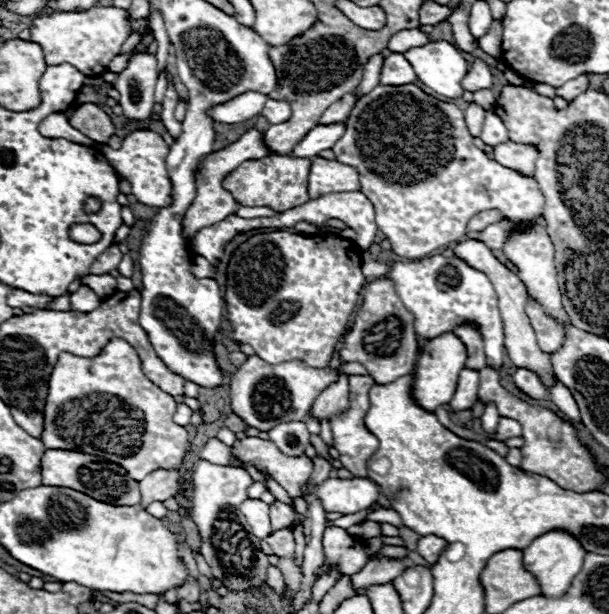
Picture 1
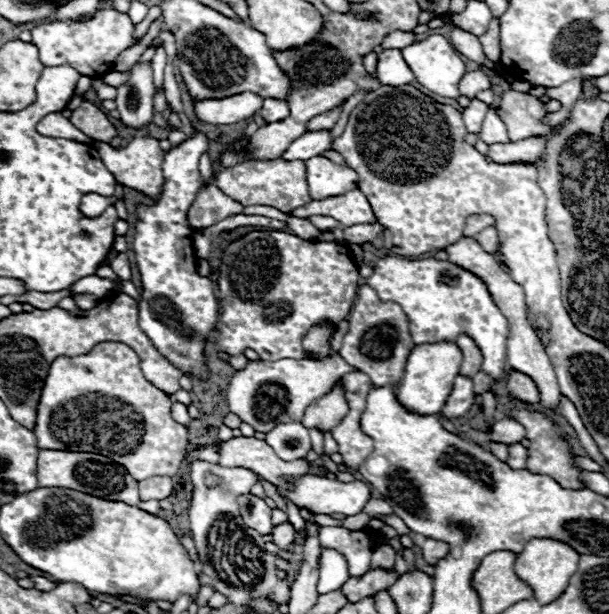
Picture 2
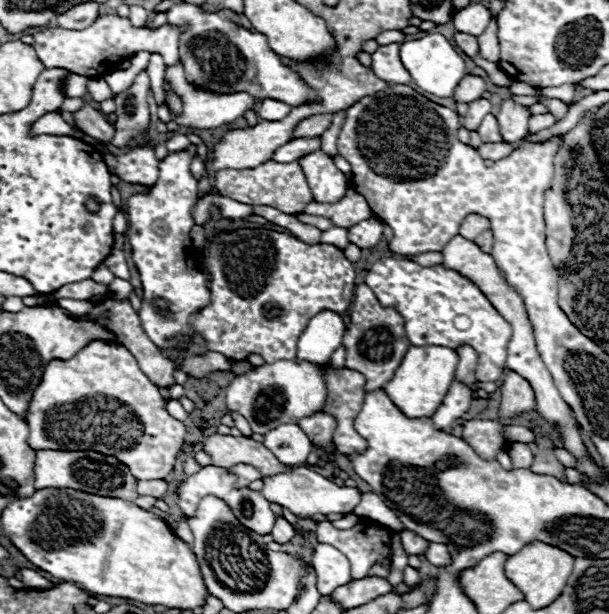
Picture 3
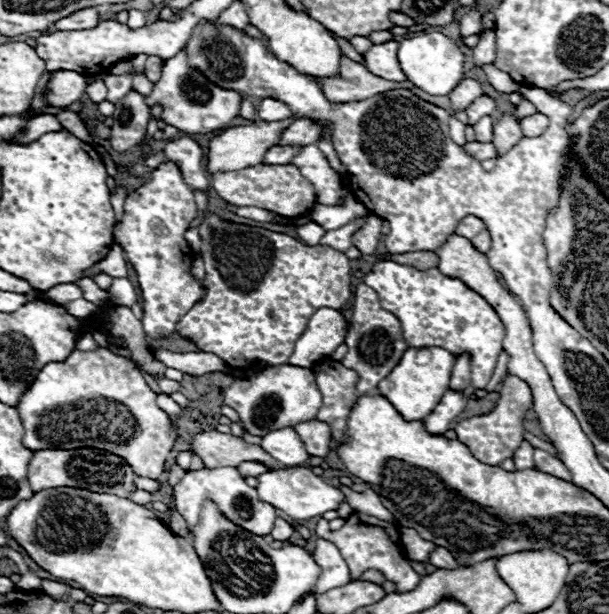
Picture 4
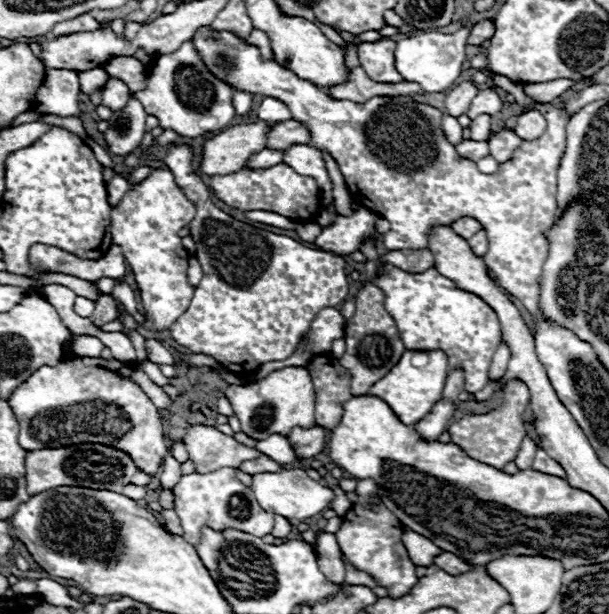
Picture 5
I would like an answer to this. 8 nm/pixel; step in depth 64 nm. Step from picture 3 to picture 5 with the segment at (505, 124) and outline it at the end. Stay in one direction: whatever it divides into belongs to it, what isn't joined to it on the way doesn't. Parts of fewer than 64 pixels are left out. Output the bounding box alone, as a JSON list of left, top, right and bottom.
[488,130,520,164]

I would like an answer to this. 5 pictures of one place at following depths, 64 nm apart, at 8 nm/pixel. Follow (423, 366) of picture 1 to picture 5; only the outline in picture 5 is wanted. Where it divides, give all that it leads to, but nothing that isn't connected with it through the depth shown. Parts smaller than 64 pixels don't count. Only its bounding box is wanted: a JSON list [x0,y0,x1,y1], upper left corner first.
[368,350,448,426]

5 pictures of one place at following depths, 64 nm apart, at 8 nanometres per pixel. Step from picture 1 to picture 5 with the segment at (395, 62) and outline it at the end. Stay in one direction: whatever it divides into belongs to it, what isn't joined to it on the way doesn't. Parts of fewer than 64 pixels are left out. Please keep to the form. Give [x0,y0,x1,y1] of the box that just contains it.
[358,40,402,84]

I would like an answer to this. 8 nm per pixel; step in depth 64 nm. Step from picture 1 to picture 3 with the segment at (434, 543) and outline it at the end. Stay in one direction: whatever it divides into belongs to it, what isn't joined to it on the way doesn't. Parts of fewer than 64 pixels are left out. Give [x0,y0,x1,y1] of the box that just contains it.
[426,542,452,566]

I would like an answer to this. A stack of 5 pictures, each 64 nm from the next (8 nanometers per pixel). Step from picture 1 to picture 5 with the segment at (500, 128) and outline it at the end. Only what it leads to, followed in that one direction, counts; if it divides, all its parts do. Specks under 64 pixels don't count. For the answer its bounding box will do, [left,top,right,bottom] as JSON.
[470,114,491,142]

